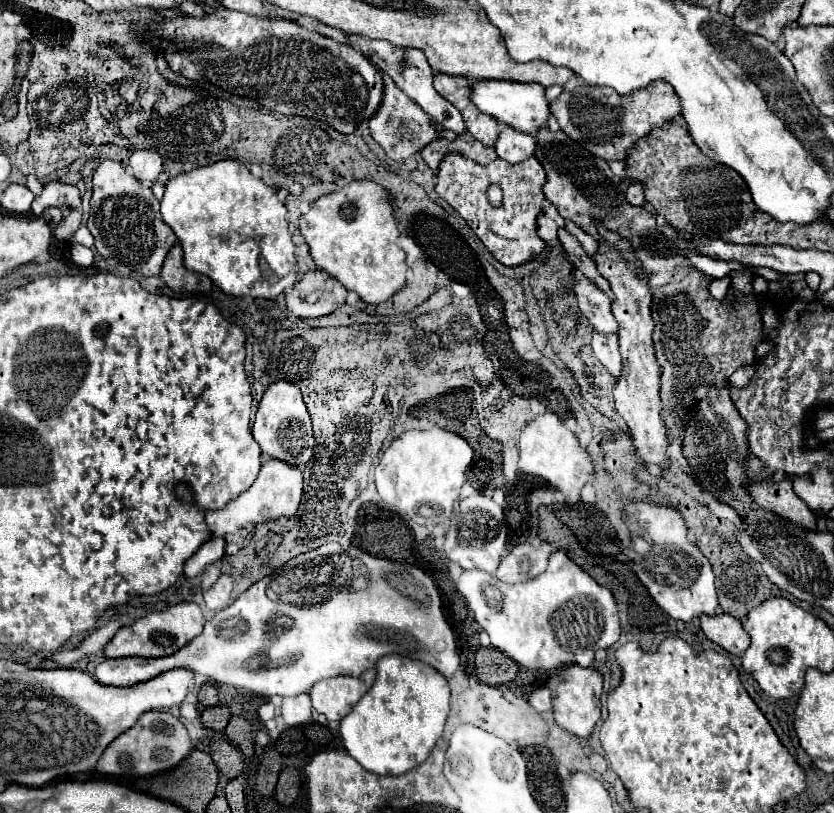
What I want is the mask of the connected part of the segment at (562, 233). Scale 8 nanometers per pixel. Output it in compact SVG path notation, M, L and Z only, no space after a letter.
M559 228L559 230L557 230L557 236L559 236L559 242L561 242L561 246L563 246L563 252L565 252L565 256L571 260L571 264L573 264L579 272L583 272L591 282L595 282L609 298L613 298L611 288L609 288L609 282L597 272L595 260L585 254L585 250L583 250L583 246L577 242L577 238L571 236L565 228Z

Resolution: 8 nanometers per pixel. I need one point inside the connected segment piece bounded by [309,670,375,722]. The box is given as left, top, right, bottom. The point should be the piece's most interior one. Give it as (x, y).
(335, 698)

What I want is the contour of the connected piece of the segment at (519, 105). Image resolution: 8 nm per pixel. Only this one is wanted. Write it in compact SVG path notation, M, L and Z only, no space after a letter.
M475 80L471 84L471 100L481 112L493 116L495 120L501 120L505 126L511 126L527 134L545 126L549 118L545 88L539 84L519 84L507 80Z

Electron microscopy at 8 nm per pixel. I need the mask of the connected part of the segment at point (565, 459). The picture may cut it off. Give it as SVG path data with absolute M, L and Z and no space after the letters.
M545 412L545 414L537 416L533 422L529 422L521 430L519 470L525 474L531 474L531 476L539 476L539 478L547 480L551 486L559 488L569 506L579 502L583 484L587 484L595 478L591 456L581 448L577 436L573 432L569 432L565 428L565 424L559 420L559 416L553 412Z

